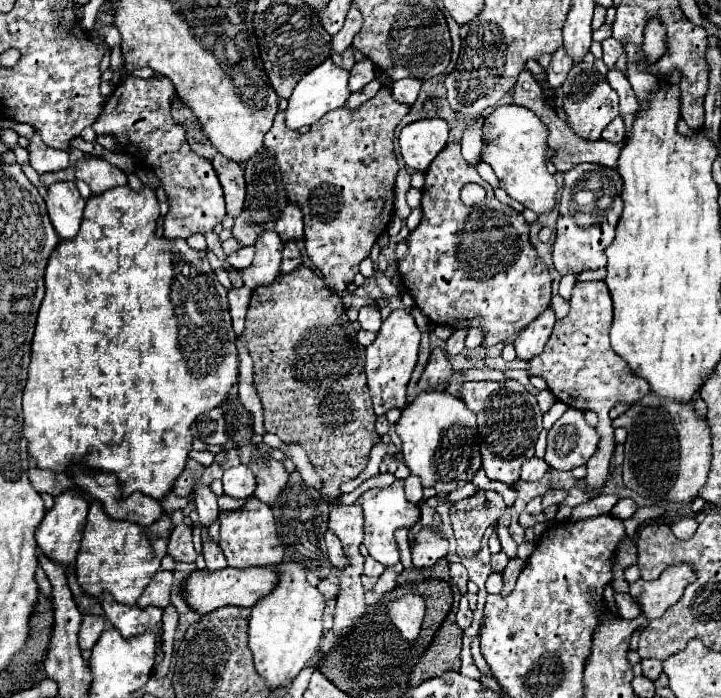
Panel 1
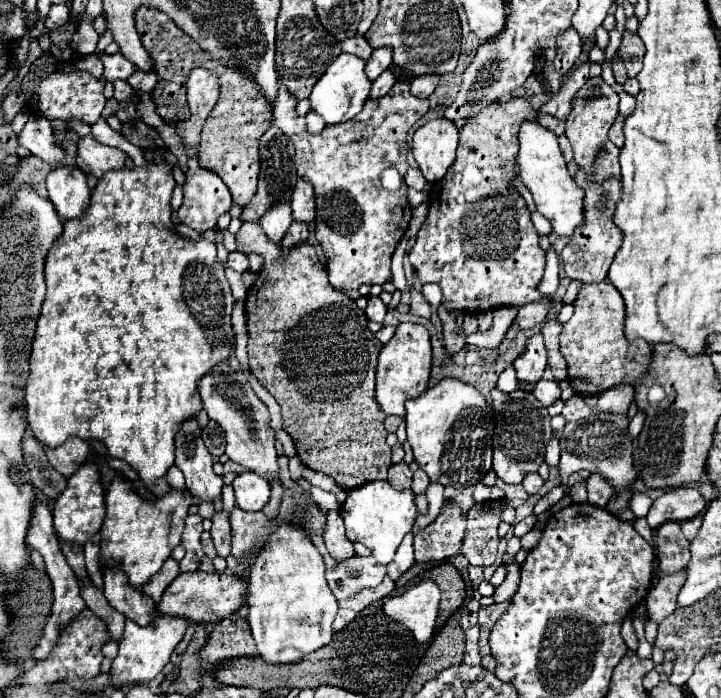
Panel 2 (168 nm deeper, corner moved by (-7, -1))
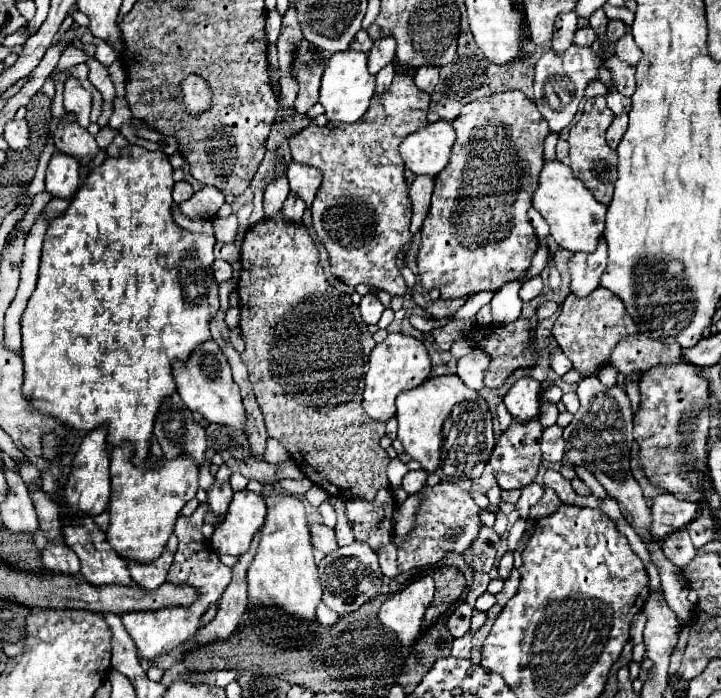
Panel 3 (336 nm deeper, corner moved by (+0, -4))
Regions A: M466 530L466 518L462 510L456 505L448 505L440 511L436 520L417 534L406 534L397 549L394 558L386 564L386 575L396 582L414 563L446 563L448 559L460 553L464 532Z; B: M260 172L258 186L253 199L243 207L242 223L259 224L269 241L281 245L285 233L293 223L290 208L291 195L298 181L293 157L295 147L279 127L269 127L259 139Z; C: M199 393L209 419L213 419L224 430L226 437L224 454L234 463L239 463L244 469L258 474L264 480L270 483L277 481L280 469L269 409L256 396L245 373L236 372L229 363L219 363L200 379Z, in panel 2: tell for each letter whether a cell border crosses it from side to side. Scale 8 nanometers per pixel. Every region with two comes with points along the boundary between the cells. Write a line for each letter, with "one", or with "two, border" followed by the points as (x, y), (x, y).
A: two, border (414, 535), (412, 546), (415, 562)
B: two, border (289, 203), (280, 202), (275, 204), (259, 222)
C: one

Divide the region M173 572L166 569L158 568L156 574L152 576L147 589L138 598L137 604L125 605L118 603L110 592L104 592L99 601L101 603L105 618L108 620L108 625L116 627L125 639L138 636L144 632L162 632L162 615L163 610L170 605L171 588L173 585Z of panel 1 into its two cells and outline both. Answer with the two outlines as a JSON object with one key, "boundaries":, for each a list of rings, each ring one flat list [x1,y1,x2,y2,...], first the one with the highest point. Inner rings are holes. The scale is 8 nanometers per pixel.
{"boundaries":[[[158,568,156,574,152,576,147,589,138,598,138,607,155,606,164,610,170,605,171,588,173,585,173,572]],[[104,592,99,598,108,625,116,627,125,639,144,632,162,632,162,608,155,606,138,607,137,604,118,603,110,592]]]}

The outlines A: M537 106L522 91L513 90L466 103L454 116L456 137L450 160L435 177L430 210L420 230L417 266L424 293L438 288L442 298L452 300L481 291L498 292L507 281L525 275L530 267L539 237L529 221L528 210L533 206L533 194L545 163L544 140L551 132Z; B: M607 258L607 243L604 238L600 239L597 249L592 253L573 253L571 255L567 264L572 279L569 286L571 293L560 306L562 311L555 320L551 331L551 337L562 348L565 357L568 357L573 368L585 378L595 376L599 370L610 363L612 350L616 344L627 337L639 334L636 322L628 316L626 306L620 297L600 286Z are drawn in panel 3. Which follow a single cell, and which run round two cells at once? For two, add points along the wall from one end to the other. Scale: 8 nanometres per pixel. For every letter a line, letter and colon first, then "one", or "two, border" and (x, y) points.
A: one
B: two, border (599, 286), (583, 296), (576, 296), (571, 293)

